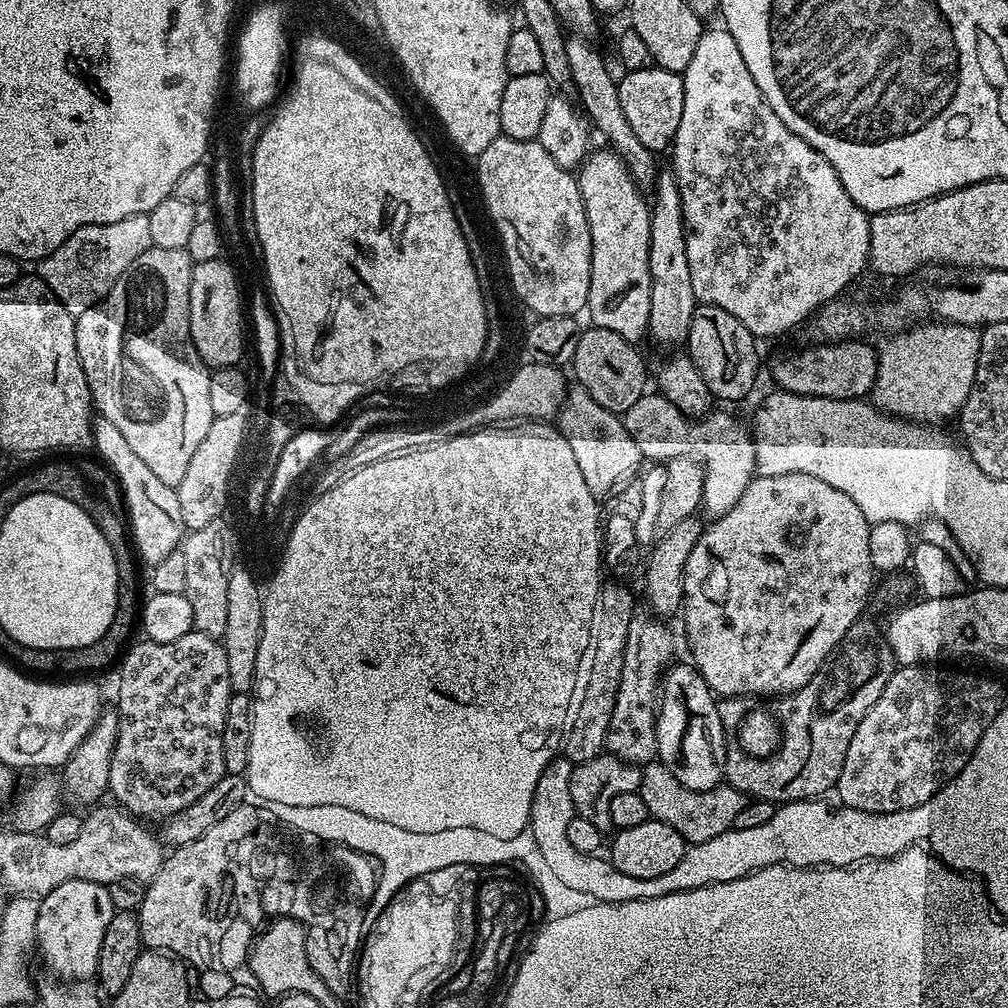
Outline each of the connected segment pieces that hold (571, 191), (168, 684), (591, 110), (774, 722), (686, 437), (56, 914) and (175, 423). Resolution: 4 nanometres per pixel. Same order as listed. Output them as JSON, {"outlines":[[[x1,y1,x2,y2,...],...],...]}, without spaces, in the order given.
{"outlines":[[[498,135,494,138,494,142,490,142,490,146,486,146,486,150,482,150,482,154,477,160,474,173,474,180,480,183,480,192,484,195,484,204,487,215,493,216,495,220,500,220,500,229,502,230,502,238,499,243,506,246,512,251,512,260,516,264,512,264,508,268,508,272,512,275,512,288,520,295,520,300,529,308,530,311,536,312,537,317,542,316,576,316,583,313,588,307,588,295,590,294,590,266,592,265,592,243,590,242,590,225,586,218,586,210,584,209,584,199,580,193,580,185,577,177,571,171,562,166,558,166,558,162,554,162,554,158,550,158,550,154,546,154,546,150,542,150,539,139,535,140,519,140,518,138,510,138,506,135]],[[193,630,174,642,154,642,147,638,141,641,141,644,133,643,118,664,120,721,118,742,110,758,108,792,117,800,113,801,133,817,163,822,198,802,214,782,226,775,222,762,222,726,233,691,230,669,226,666,226,650,217,637]],[[579,34,569,35,565,39,566,58,570,62,572,86,575,95,580,95,579,107,582,109,583,115,590,121,591,127,595,131,597,128,604,135,604,140,608,143,605,145,622,158,626,170,630,170,632,181,641,190,651,189,655,185,658,175,657,153,646,150,646,146,642,146,641,140,635,136,630,122,626,119,626,113,622,111,622,102,618,102,617,77,615,75,612,77,608,73,603,58,592,49,590,43,592,42,589,39]],[[866,620,854,621,850,630,844,632,835,656,827,667,810,678,804,692,789,692,773,700,758,696,725,696,719,701,726,746,724,780,727,787,737,788,757,800,771,800,777,805,789,804,791,800,820,798,825,795,823,792,831,793,835,789,850,738,854,738,854,730,858,722,862,722,866,710,878,702,890,675,889,669,884,667,890,664,892,652,884,647,879,629,867,624]],[[645,394,622,413,622,419,630,438,638,442,638,450,645,461,667,462,692,453,706,462,706,508,708,504,709,517,715,518,730,510,757,475,754,440,749,425,739,424,728,412,716,410,699,422,693,422,665,396]],[[67,880,40,900,36,948,53,977,64,982,88,982,95,977,102,934,114,909,107,887,89,880]],[[150,247,144,253,139,254,138,258,135,258,133,264,114,282,113,288,102,300,90,306,82,315,76,317,78,358,82,362,82,370,86,374,86,382,90,386,90,394,92,395,95,411,103,419,114,422,114,426,118,426,118,434,122,434,122,438,126,438,126,443,130,445,130,450,134,450,134,454,138,454,138,458,142,458,142,462,146,462,146,467,161,482,166,482,173,486,182,482,182,477,186,475,186,469,188,469,190,463,190,457,194,455,194,450,198,450,198,445,202,443,202,438,206,438,206,434,212,425,213,417,210,410,210,378,212,377,212,372,198,354,190,334,192,265,192,258,186,248,162,250,161,248]]]}

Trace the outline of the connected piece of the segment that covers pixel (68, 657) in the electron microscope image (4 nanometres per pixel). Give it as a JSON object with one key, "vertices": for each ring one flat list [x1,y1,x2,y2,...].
{"vertices":[[122,546,116,548,116,565,118,566,118,582,120,583,120,602,116,605,116,617,114,618,114,622,110,622,106,634,102,634,102,638,98,638,98,642,94,642,85,648,61,648,59,650,53,650,51,648,28,648,24,644,12,642,7,645,9,647,9,654,7,653,7,655,11,657,17,665,23,666,32,674,65,672,65,677,76,678,81,674,92,674,88,672,100,672,103,668,110,667,112,663,113,667,113,665,121,659,126,645,133,639,133,637,131,638,132,627,134,627,135,624,137,627,138,624,138,600,136,604,137,561,134,559,133,549,131,547,128,548,122,548]]}

